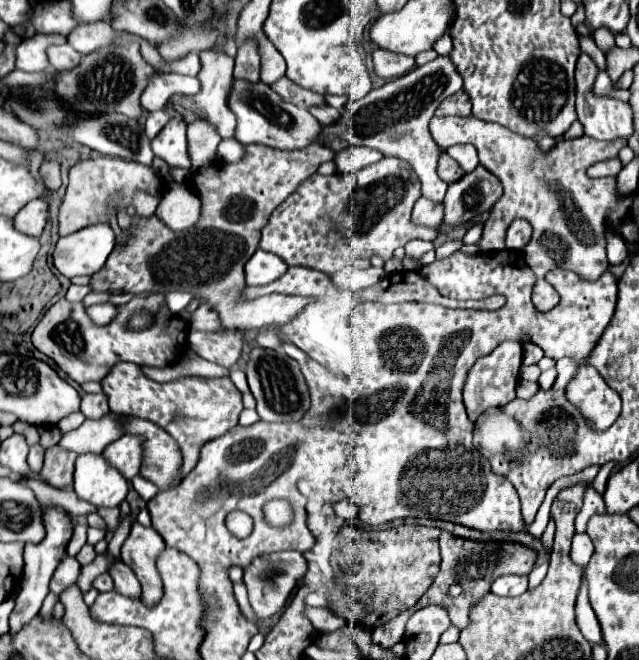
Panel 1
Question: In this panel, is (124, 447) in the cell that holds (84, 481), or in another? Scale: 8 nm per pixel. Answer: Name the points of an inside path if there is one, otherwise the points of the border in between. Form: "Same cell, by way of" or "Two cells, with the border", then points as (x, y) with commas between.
Two cells, with the border (102, 454), (103, 458), (105, 458), (105, 460), (108, 462), (108, 465), (110, 467), (113, 467), (115, 470), (118, 470), (129, 481)

